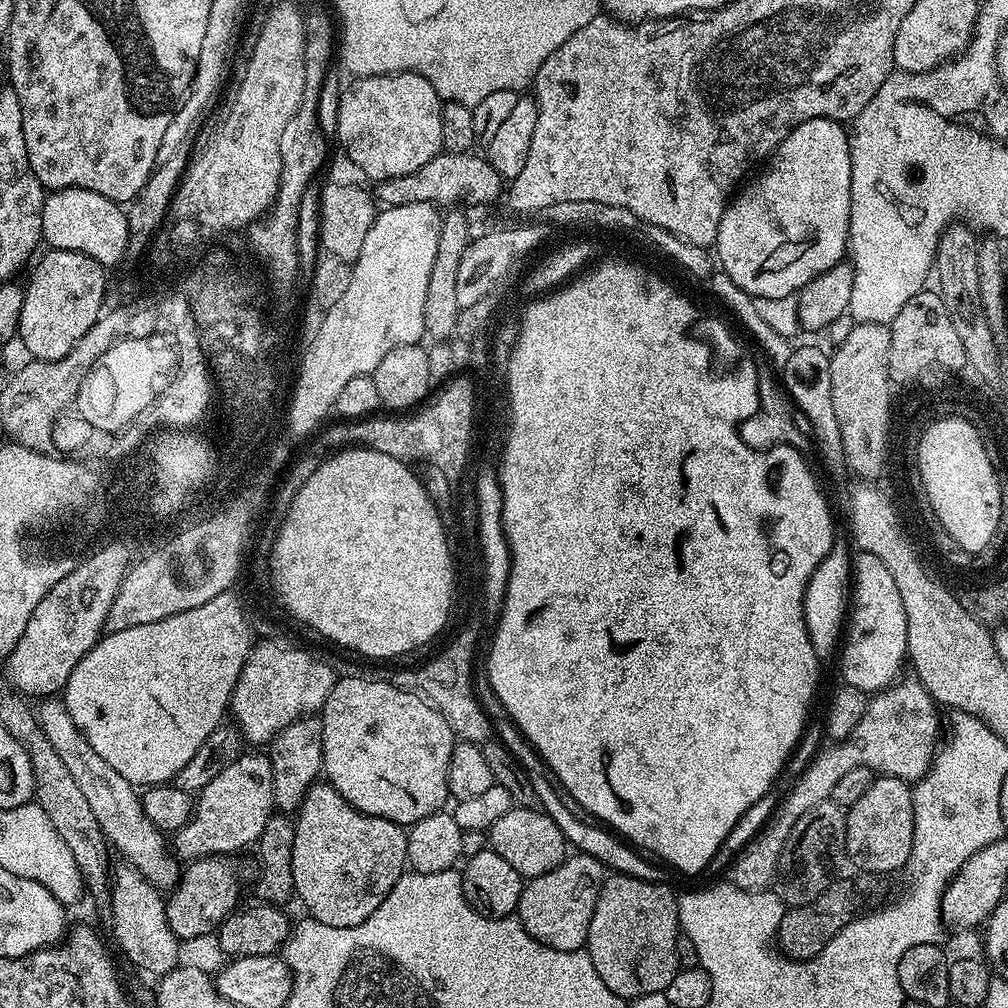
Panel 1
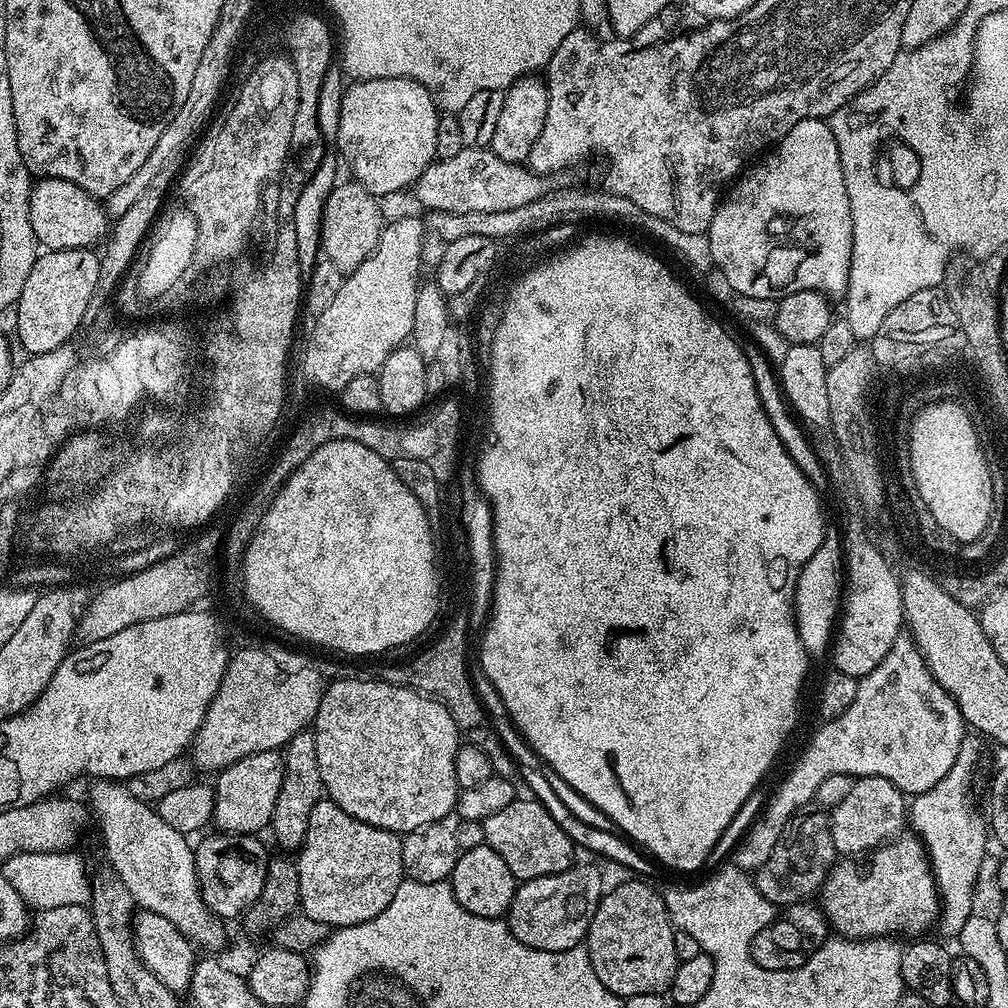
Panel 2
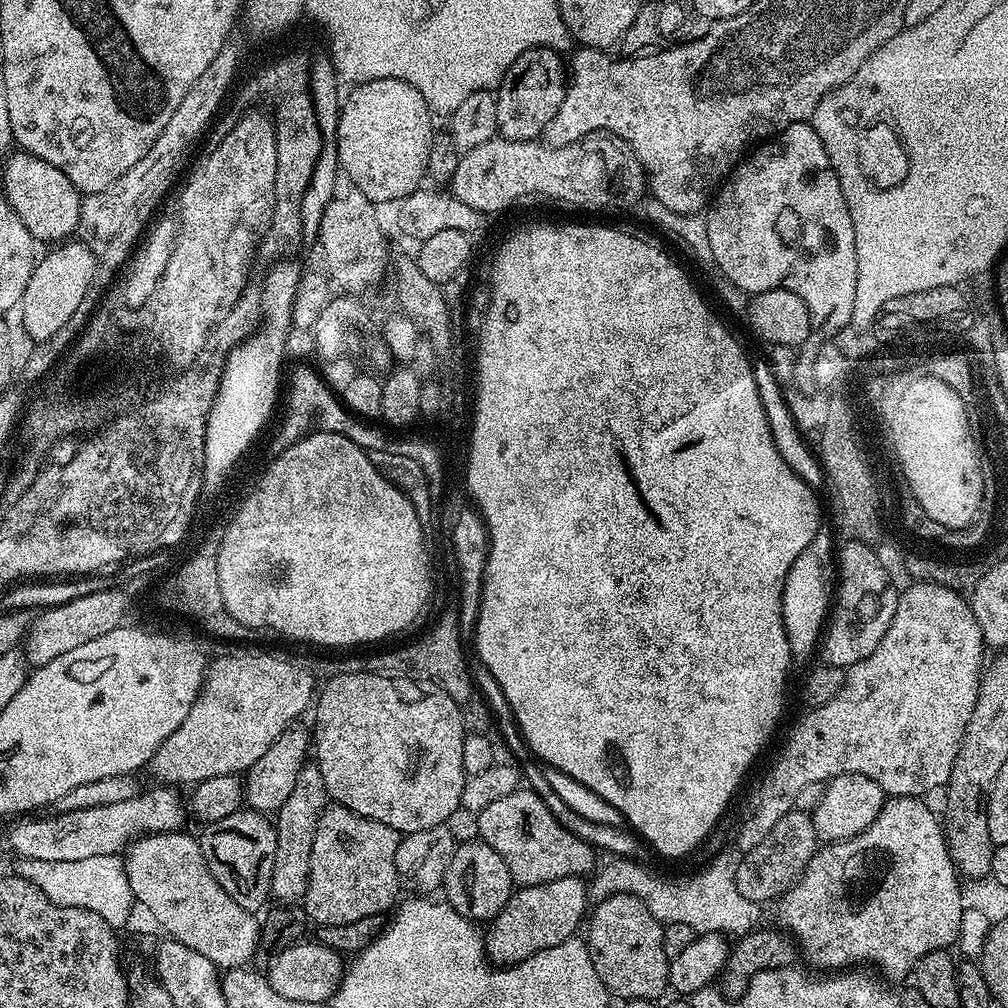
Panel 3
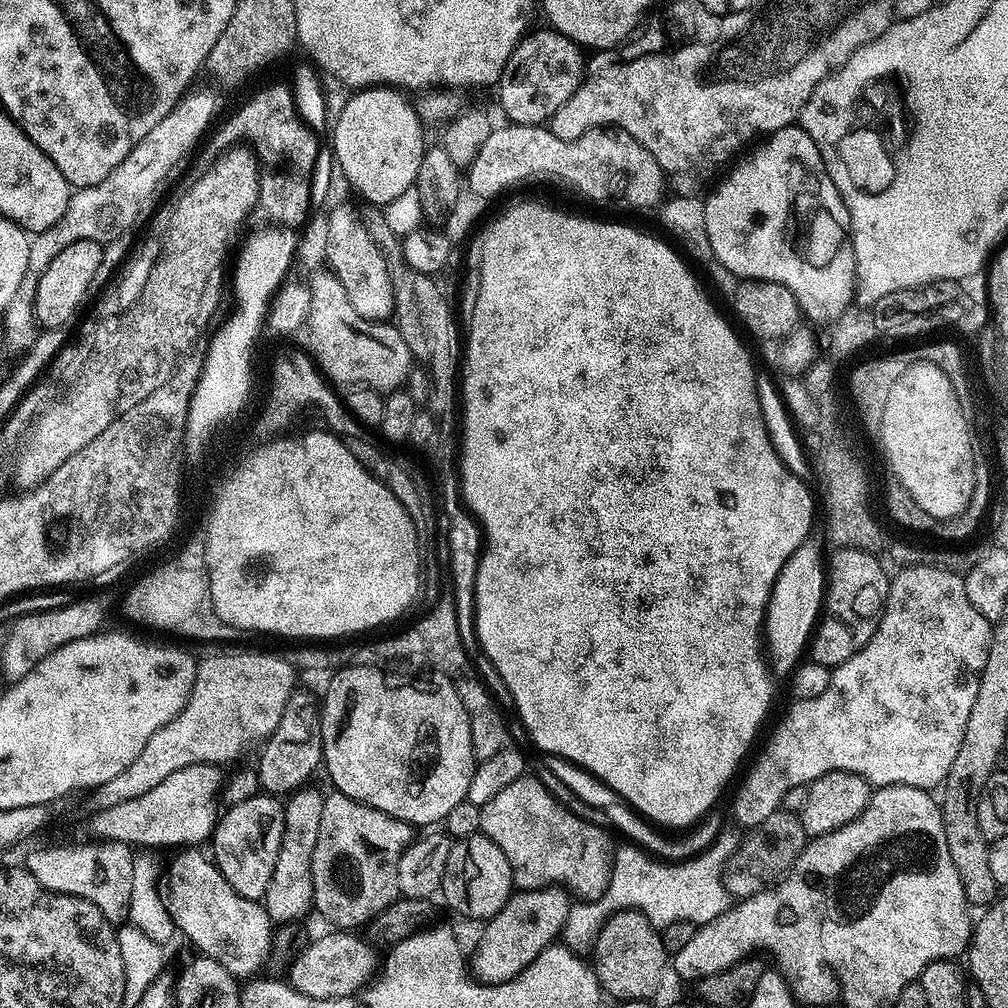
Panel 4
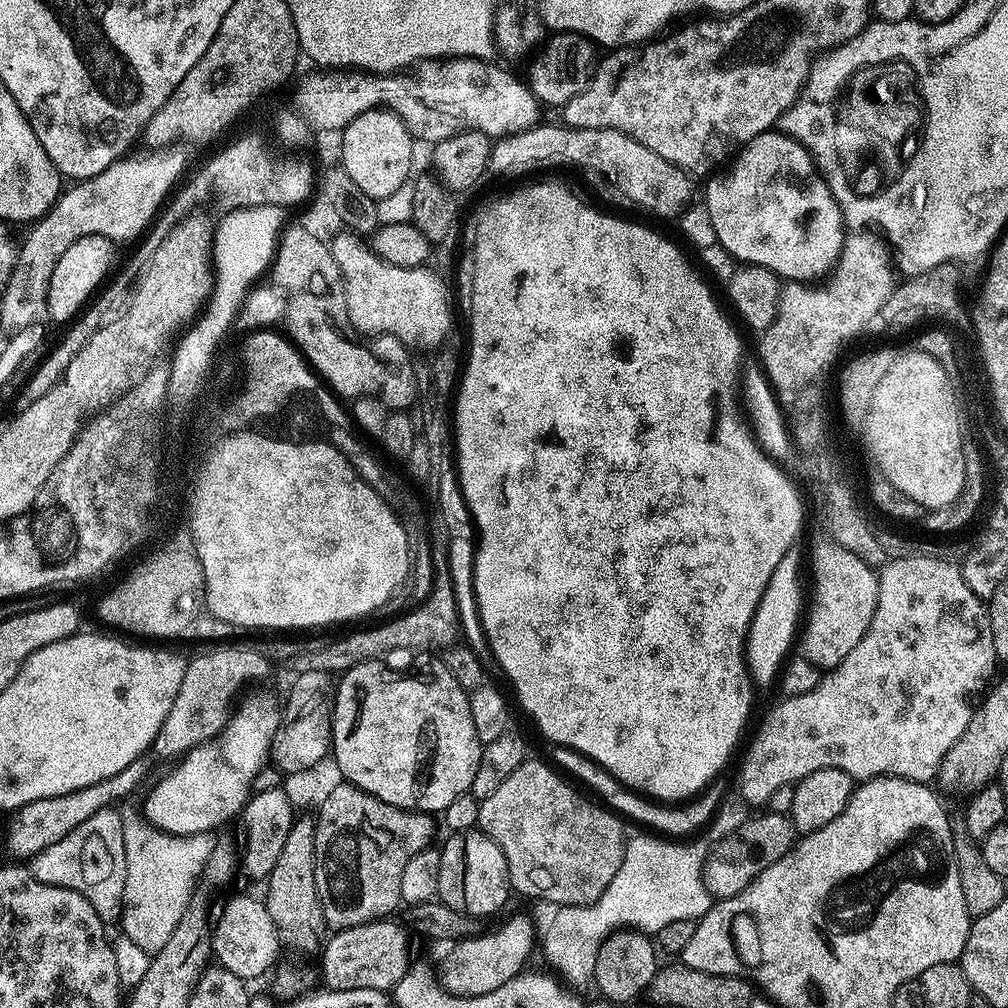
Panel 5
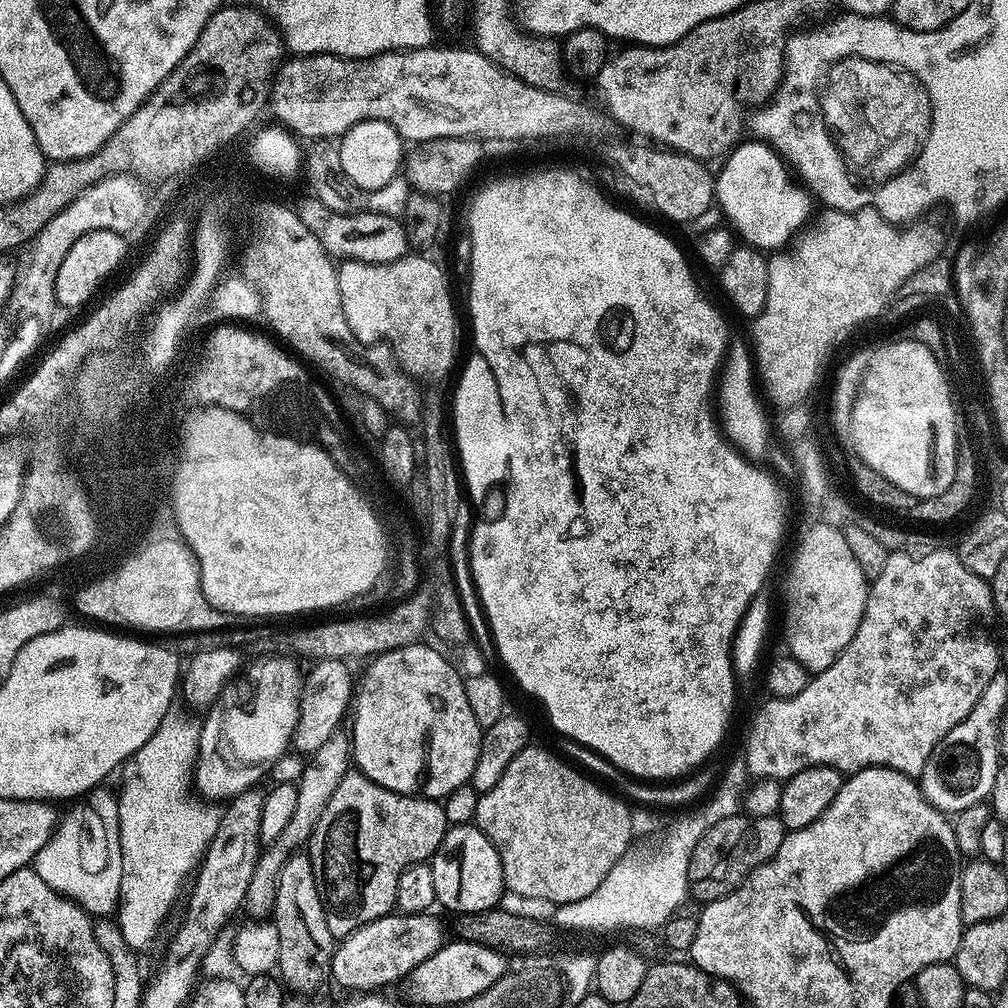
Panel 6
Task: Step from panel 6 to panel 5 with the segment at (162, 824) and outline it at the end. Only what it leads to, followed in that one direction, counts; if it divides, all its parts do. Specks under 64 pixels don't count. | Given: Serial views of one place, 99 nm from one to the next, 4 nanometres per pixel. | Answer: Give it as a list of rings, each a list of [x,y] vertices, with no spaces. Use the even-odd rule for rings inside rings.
[[[142,818],[125,821],[126,881],[120,927],[123,935],[148,955],[156,955],[174,934],[175,927],[194,899],[194,888],[196,884],[198,886],[217,839],[213,831],[182,836],[164,832]]]

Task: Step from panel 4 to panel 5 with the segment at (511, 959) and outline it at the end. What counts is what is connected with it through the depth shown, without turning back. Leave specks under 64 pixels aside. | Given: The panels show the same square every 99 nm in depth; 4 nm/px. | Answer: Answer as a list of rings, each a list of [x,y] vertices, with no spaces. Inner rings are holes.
[[[512,916],[500,932],[490,932],[479,936],[472,936],[468,940],[453,943],[448,957],[438,968],[438,983],[440,988],[449,996],[481,996],[498,990],[510,978],[521,975],[525,971],[524,963],[532,952],[532,943],[538,940],[538,928],[532,925],[528,916]]]

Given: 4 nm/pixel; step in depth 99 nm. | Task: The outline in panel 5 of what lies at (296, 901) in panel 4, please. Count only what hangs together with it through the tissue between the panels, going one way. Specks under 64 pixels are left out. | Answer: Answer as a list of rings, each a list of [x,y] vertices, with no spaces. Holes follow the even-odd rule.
[[[311,815],[301,816],[304,816],[301,820],[300,817],[293,819],[292,829],[286,838],[286,846],[282,846],[282,854],[278,854],[278,862],[274,862],[274,870],[266,877],[266,884],[268,884],[266,903],[280,939],[287,947],[289,944],[300,952],[319,953],[322,948],[320,928],[323,929],[325,923],[314,882],[316,821]]]

